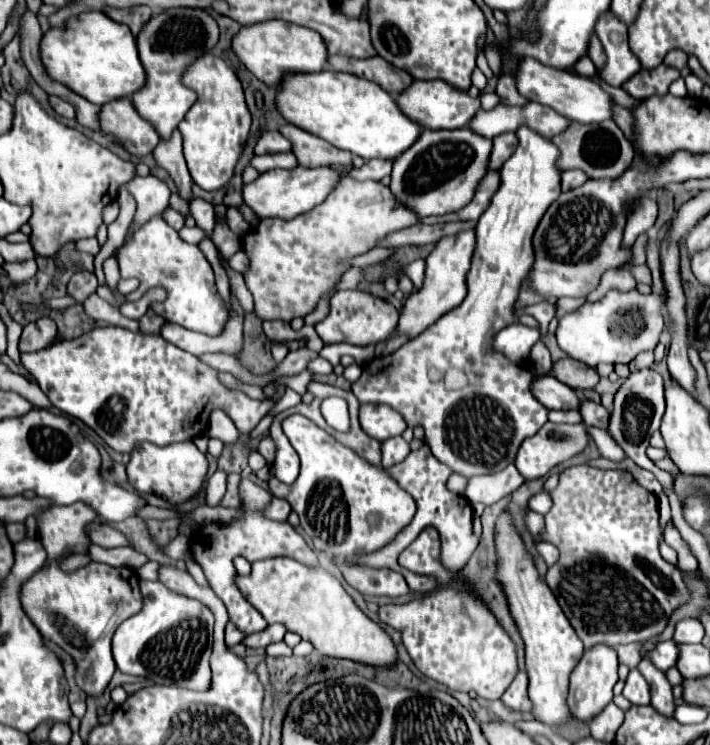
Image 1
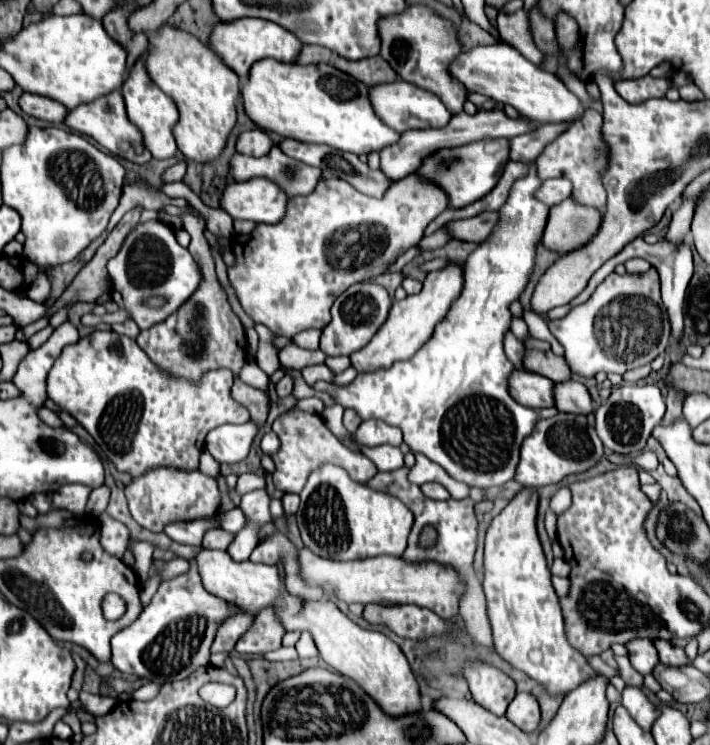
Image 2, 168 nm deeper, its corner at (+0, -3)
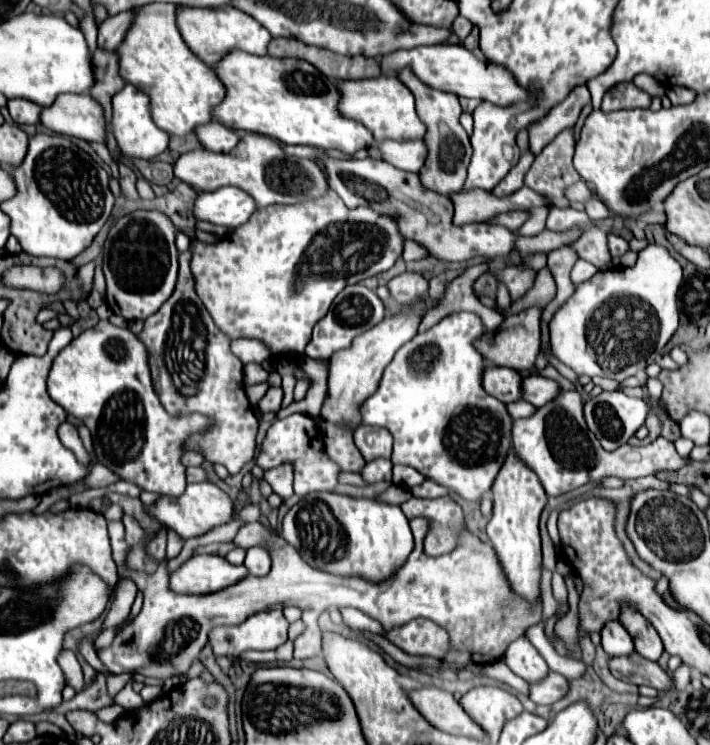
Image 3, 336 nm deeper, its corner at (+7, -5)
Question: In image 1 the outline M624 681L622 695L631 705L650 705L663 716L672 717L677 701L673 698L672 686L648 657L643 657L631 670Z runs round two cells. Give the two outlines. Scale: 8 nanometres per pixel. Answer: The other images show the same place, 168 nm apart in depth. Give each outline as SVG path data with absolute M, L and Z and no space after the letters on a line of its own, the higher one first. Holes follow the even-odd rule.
M643 657L635 667L650 688L650 706L663 716L672 717L677 701L673 698L672 686L665 676L665 671L656 668L648 657Z
M635 665L631 667L628 675L624 681L622 695L631 705L650 705L650 688Z

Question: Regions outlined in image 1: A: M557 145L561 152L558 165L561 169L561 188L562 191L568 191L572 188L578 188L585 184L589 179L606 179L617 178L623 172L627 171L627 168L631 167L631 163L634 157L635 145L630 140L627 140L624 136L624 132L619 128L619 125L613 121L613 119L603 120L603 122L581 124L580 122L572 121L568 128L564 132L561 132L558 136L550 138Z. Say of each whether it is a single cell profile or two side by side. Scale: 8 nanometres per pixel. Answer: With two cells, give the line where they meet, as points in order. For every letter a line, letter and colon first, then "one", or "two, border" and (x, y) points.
A: two, border (562, 171), (569, 168), (577, 168), (589, 178)

